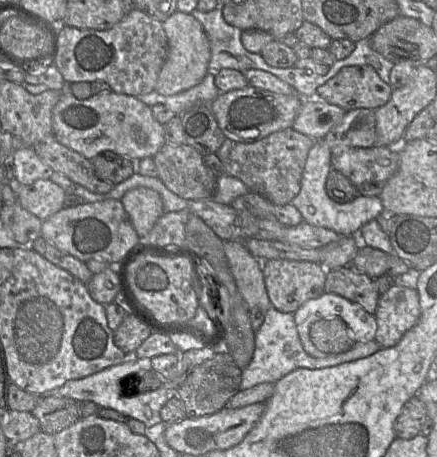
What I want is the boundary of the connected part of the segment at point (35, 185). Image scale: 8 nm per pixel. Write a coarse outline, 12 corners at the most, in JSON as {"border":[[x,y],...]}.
{"border":[[49,179],[17,186],[20,206],[41,221],[64,208]]}

